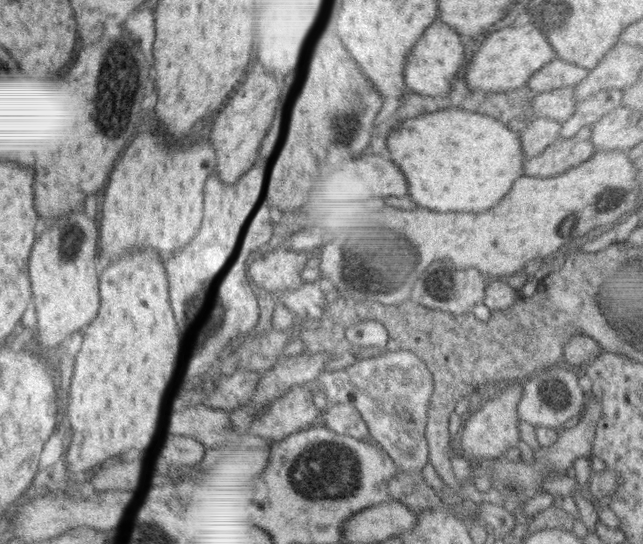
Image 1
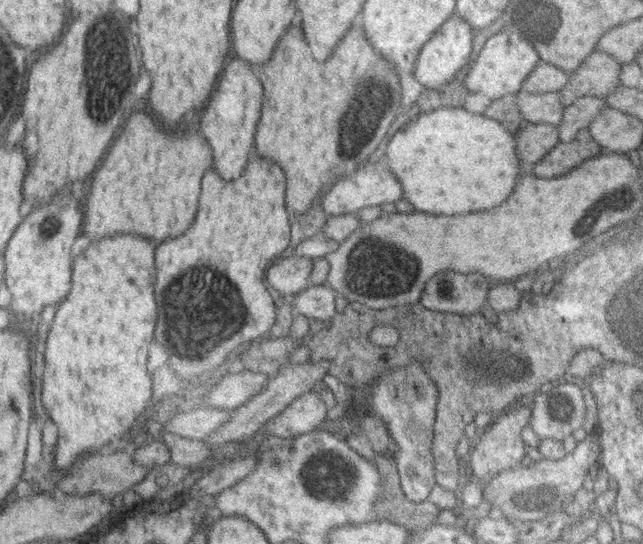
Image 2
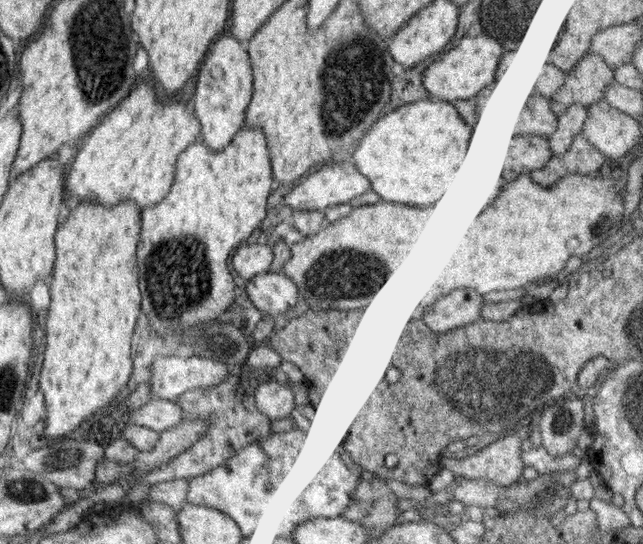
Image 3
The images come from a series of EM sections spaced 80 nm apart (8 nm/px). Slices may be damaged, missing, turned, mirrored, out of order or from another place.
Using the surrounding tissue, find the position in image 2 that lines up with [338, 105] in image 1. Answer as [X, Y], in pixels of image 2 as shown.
[356, 113]

